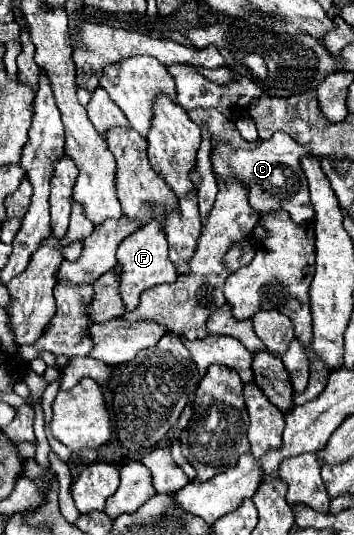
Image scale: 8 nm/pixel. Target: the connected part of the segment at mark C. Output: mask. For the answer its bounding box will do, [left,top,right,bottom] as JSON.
[212,131,314,223]

